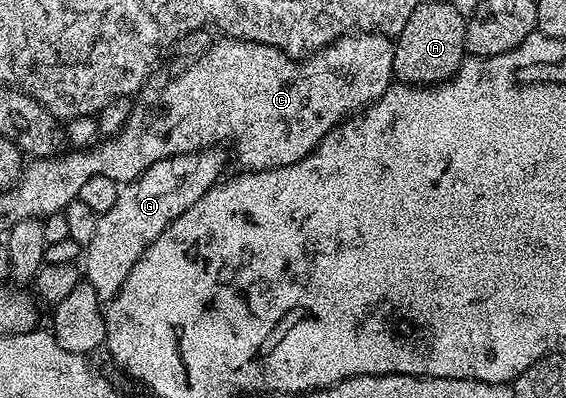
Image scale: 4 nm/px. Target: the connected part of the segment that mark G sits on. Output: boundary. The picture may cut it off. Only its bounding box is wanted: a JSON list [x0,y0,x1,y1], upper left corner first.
[81,146,229,300]

